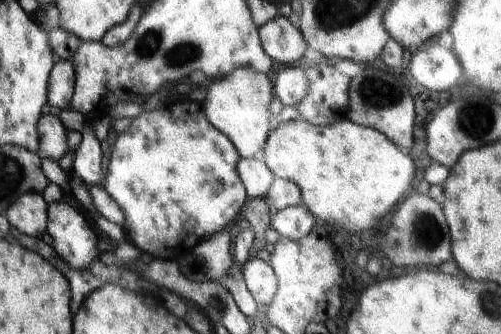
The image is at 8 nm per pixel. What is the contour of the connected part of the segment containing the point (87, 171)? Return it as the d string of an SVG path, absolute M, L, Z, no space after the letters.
M85 120L83 140L69 161L72 172L87 185L103 183L103 152L92 130L93 122Z

